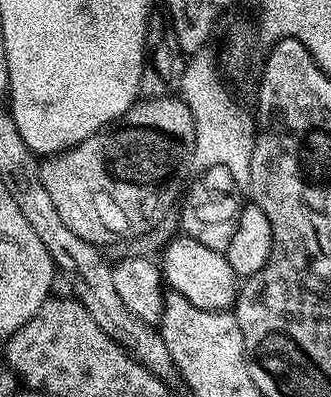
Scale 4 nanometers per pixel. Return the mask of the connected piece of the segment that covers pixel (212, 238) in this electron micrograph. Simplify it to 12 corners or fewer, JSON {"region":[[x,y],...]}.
{"region":[[208,165],[184,189],[181,232],[225,253],[244,193]]}

